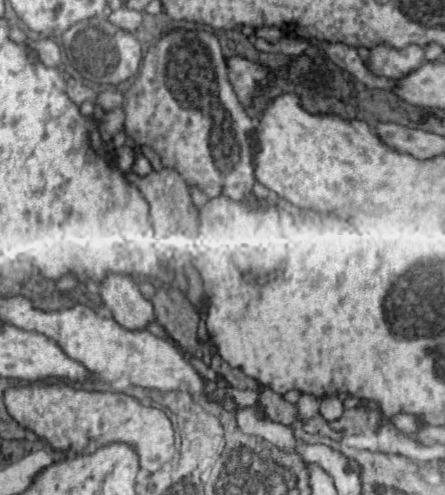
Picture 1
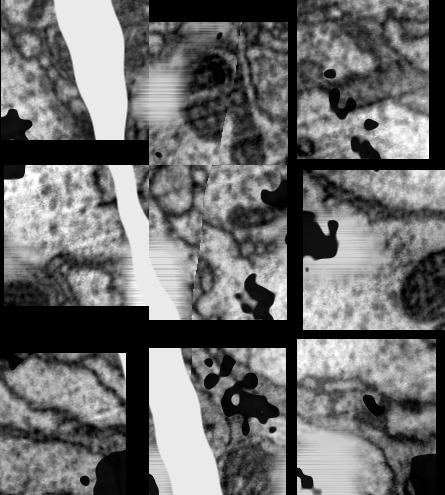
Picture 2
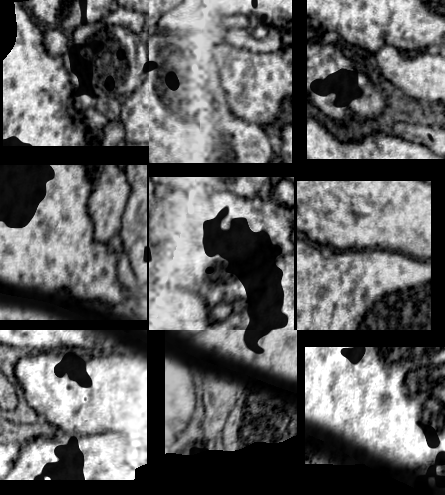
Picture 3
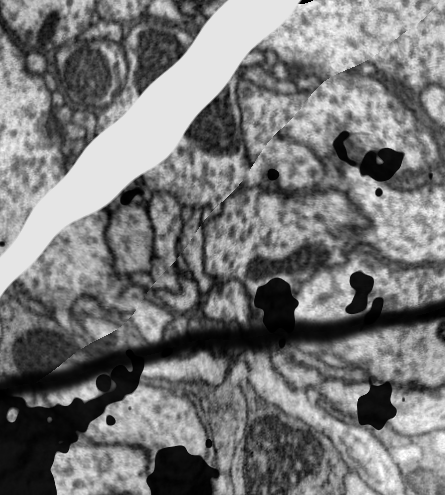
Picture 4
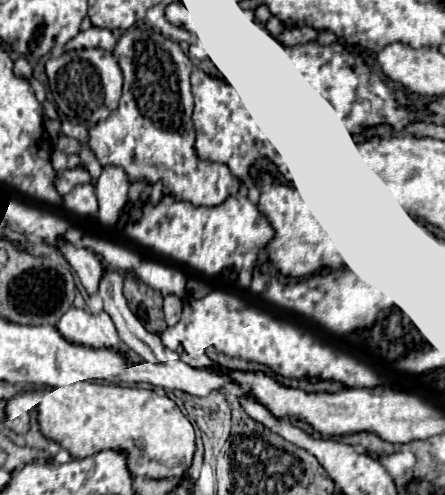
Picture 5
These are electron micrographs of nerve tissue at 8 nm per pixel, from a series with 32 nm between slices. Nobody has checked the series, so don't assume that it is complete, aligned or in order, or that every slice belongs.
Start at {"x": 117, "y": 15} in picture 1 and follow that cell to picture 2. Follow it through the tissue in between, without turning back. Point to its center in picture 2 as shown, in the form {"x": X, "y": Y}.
{"x": 153, "y": 43}

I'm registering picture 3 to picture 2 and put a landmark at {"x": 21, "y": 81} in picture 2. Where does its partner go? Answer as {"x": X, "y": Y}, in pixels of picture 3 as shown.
{"x": 42, "y": 83}

